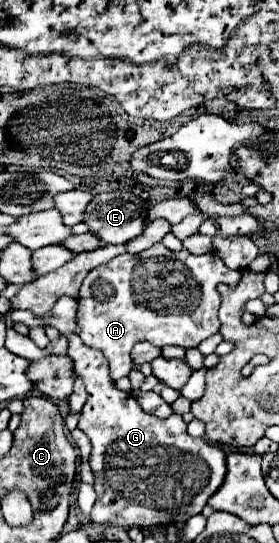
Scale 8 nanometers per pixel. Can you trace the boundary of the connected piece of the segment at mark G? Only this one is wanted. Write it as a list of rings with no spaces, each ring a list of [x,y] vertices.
[[[65,334],[69,340],[69,358],[75,364],[75,372],[83,378],[89,398],[81,410],[79,430],[87,434],[93,444],[91,450],[91,470],[95,474],[95,492],[97,502],[91,510],[91,520],[95,526],[169,526],[185,524],[191,516],[201,514],[207,500],[219,490],[227,474],[227,454],[205,442],[203,438],[193,438],[187,434],[187,424],[179,414],[171,414],[167,420],[159,420],[141,410],[137,400],[129,392],[121,392],[109,376],[107,358],[101,350],[89,348],[81,342],[77,334]]]

